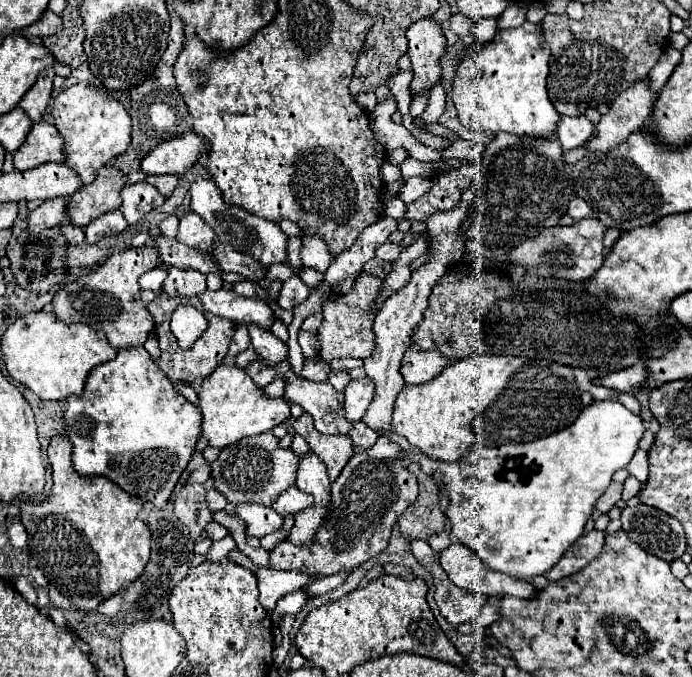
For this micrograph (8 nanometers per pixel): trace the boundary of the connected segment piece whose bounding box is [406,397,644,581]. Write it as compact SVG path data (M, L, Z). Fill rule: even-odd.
M610 397L610 399L604 399L604 401L592 401L588 407L582 409L582 413L578 415L578 421L574 421L574 425L570 425L570 429L562 429L562 433L552 433L550 437L544 437L542 441L532 441L532 443L506 443L506 445L500 445L500 447L484 447L484 445L476 445L470 449L470 453L466 453L466 457L460 457L458 461L454 463L444 463L444 461L434 461L426 455L420 455L420 453L412 453L408 451L406 455L406 461L412 459L412 461L418 461L420 467L428 473L428 467L434 467L434 471L440 473L442 477L442 485L446 487L448 491L448 509L446 509L446 517L450 519L452 523L452 535L456 535L460 539L462 545L470 547L472 551L476 551L482 561L492 569L492 571L500 571L500 573L508 573L516 579L532 579L536 575L542 575L546 573L548 569L552 569L558 559L566 553L566 549L582 535L582 529L584 529L584 523L588 521L588 517L592 515L592 509L594 509L594 503L596 499L606 491L606 487L610 485L612 481L612 475L614 471L626 467L630 463L630 459L634 457L634 453L638 451L638 441L642 439L644 435L644 421L640 419L640 415L636 415L634 411L626 409L618 399Z

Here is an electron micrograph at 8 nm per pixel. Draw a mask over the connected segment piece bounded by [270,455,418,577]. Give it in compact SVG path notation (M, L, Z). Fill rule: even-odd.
M354 455L332 483L332 503L314 543L296 547L288 539L270 551L270 567L282 571L316 573L318 577L334 575L344 569L356 569L388 547L390 531L400 513L418 497L416 477L404 469L400 459L376 461L368 455Z

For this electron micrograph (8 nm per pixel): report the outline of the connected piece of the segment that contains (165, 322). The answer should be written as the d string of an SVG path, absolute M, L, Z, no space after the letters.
M160 293L152 303L146 305L146 309L150 311L150 315L154 317L154 329L156 329L156 337L160 343L160 357L158 357L158 367L172 379L172 381L182 381L186 385L192 385L196 379L204 379L208 377L226 357L228 353L228 345L230 345L230 337L234 335L234 323L226 321L224 317L212 315L212 313L204 313L204 317L208 319L208 329L206 333L194 343L192 349L180 349L176 343L176 337L170 331L170 317L174 313L174 309L184 303L184 299L180 297L166 297L166 293Z

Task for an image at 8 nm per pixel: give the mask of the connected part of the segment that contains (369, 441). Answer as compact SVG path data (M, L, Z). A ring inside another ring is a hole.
M360 421L354 423L354 429L352 429L348 435L352 437L354 445L360 447L360 449L370 449L370 447L376 443L376 439L378 439L378 433L372 431L370 427L366 427L366 425L360 423Z

